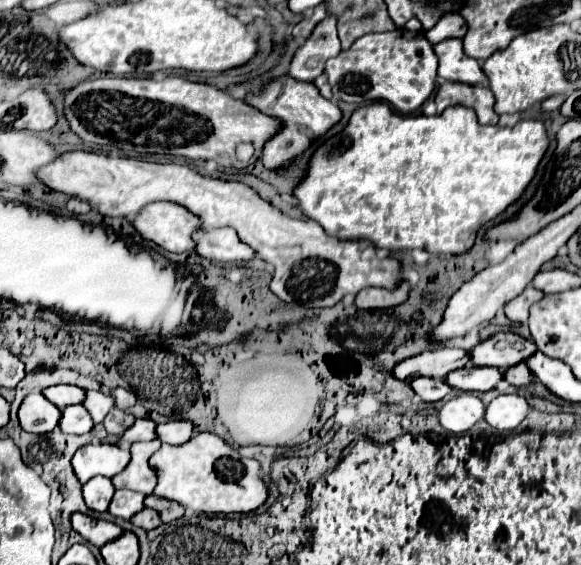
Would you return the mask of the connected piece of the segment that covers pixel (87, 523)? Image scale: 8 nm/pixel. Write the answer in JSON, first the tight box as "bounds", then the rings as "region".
{"bounds":[71,513,123,547],"region":[[[73,513],[71,525],[83,539],[87,539],[95,547],[101,547],[101,545],[113,541],[115,537],[119,537],[123,533],[123,529],[119,525],[105,521],[105,519],[89,517],[89,515],[83,515],[83,513]]]}

